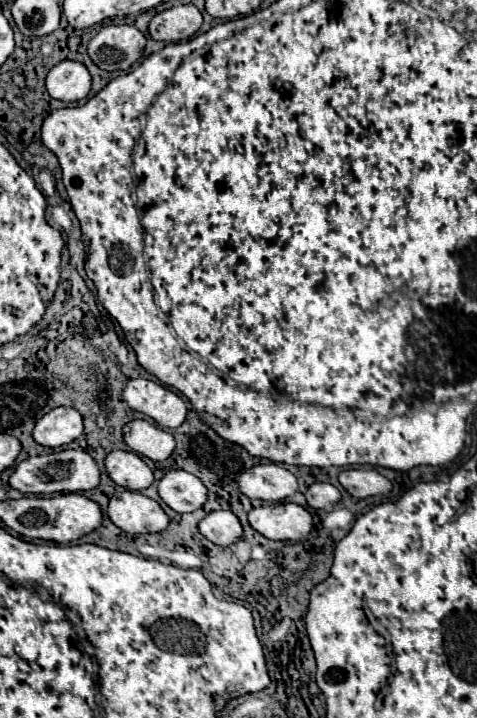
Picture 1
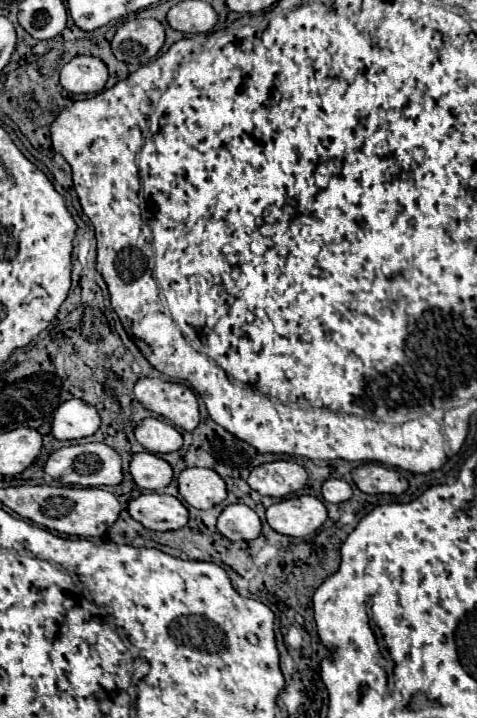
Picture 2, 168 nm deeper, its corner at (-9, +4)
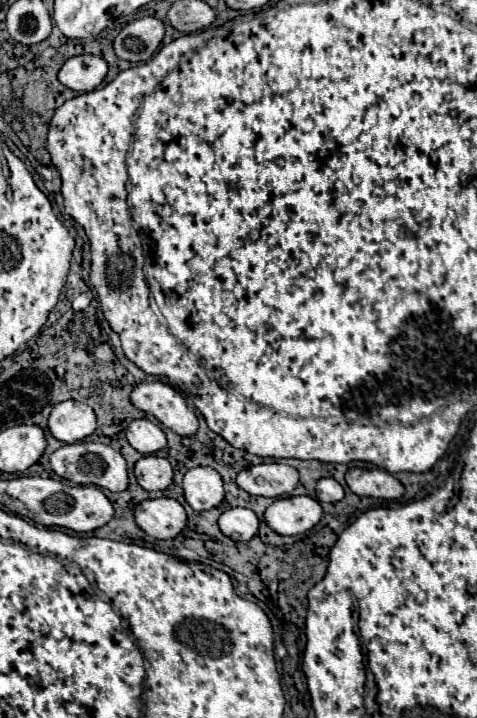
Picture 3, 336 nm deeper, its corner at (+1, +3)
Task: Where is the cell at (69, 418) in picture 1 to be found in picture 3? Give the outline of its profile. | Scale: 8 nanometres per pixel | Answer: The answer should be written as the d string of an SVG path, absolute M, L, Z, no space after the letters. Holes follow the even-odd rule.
M65 400L53 406L49 416L49 432L61 442L77 442L95 432L95 412L87 404Z

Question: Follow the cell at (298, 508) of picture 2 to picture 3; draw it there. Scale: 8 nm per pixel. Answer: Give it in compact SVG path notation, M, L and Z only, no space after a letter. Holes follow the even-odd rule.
M309 496L279 498L265 510L267 526L281 536L295 536L311 530L323 516L323 508Z

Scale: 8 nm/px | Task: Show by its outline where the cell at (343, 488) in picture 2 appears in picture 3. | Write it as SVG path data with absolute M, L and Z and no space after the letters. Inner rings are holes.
M321 478L317 482L317 500L319 502L339 502L343 498L343 488L335 478Z

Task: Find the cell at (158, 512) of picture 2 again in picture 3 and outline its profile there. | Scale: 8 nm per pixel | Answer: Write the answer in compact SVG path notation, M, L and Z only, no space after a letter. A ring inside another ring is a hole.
M155 498L135 506L135 522L145 534L157 540L167 540L175 538L185 528L187 514L177 500Z

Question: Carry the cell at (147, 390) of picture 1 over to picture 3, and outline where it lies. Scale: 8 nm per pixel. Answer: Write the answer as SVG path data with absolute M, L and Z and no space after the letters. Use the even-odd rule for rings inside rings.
M141 382L131 390L131 404L145 414L155 416L163 426L181 436L197 432L197 416L185 398L165 382Z

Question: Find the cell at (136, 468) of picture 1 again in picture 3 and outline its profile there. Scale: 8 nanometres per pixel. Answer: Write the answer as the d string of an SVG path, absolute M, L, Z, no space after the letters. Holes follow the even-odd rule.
M143 456L135 462L135 478L143 490L165 490L173 480L171 464L159 456Z

